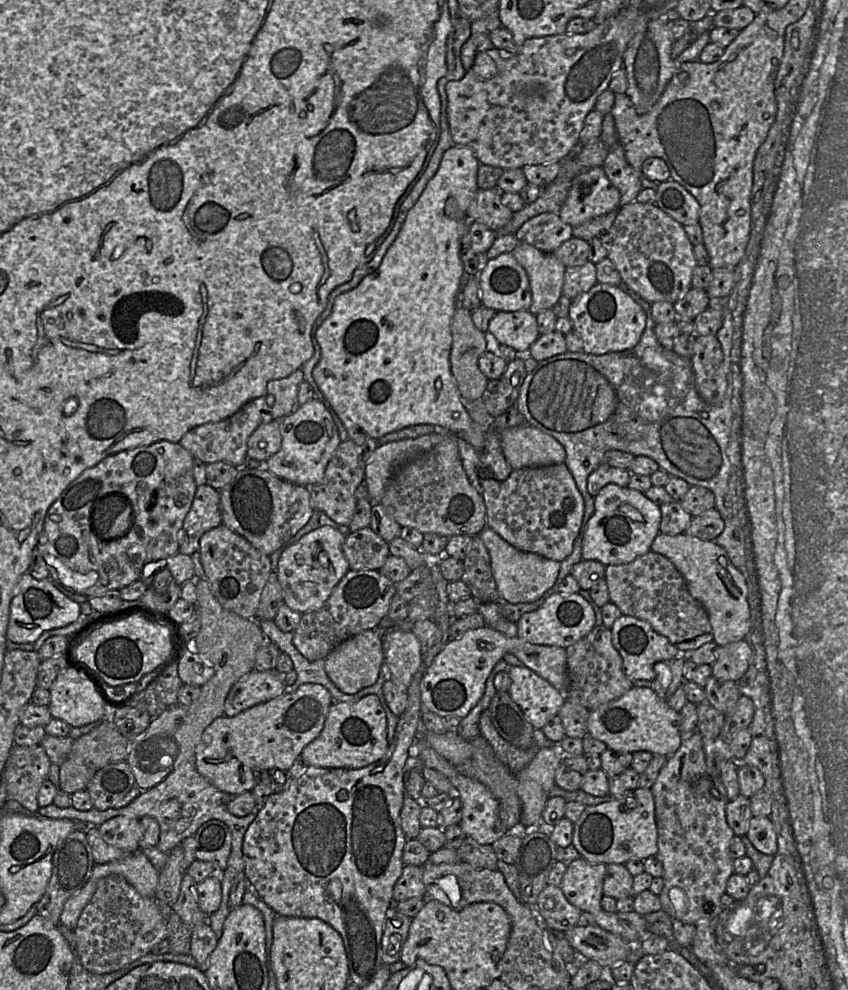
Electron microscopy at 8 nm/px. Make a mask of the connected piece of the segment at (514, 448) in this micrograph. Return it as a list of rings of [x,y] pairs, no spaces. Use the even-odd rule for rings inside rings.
[[[529,424],[503,430],[500,441],[503,454],[513,470],[565,462],[563,446]]]

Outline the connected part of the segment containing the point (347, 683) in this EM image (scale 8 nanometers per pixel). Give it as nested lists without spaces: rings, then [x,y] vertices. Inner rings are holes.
[[[365,630],[345,640],[324,659],[325,672],[334,685],[345,694],[355,694],[372,686],[384,662],[383,638],[378,630]]]

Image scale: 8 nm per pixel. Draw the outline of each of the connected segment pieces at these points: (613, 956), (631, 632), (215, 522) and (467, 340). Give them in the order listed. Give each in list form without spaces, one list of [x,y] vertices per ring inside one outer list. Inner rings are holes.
[[[596,924],[574,926],[564,934],[581,958],[594,960],[606,970],[626,961],[635,964],[642,955],[640,943],[626,941]]]
[[[629,615],[619,616],[611,630],[612,644],[619,652],[625,675],[632,681],[654,680],[654,666],[681,656],[681,652],[663,635],[657,633],[645,620]]]
[[[208,484],[198,486],[178,532],[178,552],[190,556],[199,551],[202,535],[221,524],[220,491]]]
[[[459,306],[451,322],[451,372],[464,401],[481,399],[488,379],[478,367],[479,357],[487,351],[486,334],[476,328],[472,313]]]

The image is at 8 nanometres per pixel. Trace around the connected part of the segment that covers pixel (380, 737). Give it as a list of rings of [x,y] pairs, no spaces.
[[[371,694],[357,702],[333,702],[321,733],[303,748],[300,757],[308,766],[360,769],[380,760],[388,746],[386,713],[379,698]]]

